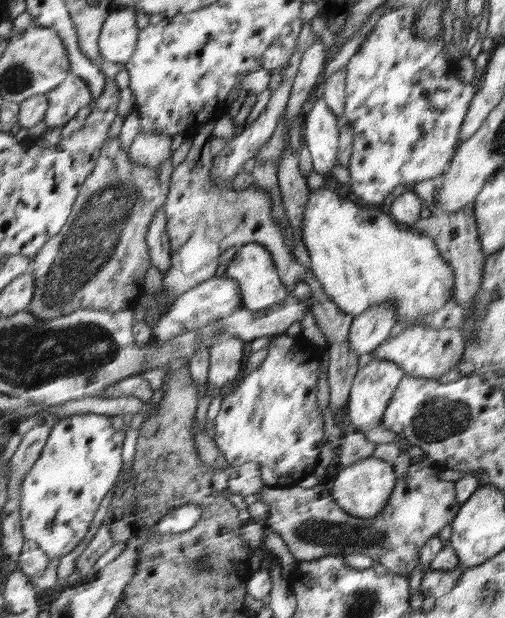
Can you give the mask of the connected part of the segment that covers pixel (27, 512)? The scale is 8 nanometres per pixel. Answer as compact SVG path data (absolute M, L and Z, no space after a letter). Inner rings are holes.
M81 413L55 422L39 462L25 476L21 516L27 540L33 540L52 559L69 555L89 533L93 519L123 471L126 435L113 427L108 415Z

